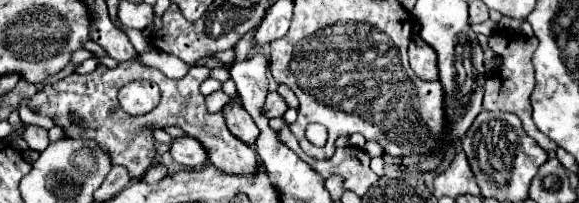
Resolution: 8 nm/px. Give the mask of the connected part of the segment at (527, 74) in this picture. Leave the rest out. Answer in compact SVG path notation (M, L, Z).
M492 34L490 36L490 48L494 50L494 54L500 56L502 64L498 66L498 70L492 72L492 76L486 80L486 92L484 92L484 108L486 110L508 110L518 114L518 118L522 120L522 126L526 130L528 136L532 136L544 150L556 150L558 146L548 140L532 122L532 106L530 106L530 94L534 90L534 66L532 66L532 54L538 48L538 38L532 36L506 36L506 34Z

